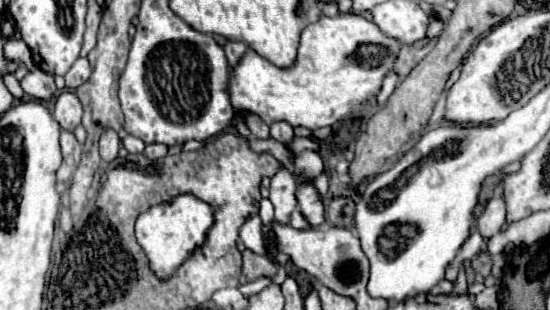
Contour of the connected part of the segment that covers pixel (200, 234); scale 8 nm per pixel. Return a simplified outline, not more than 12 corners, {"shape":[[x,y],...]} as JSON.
{"shape":[[179,194],[141,212],[135,236],[159,280],[199,250],[213,210]]}

